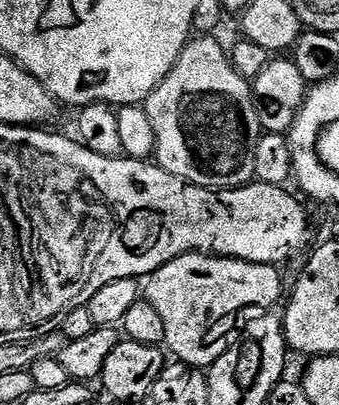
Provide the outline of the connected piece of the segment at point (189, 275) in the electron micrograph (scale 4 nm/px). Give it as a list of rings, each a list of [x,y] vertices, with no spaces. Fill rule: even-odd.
[[[210,252],[182,254],[150,274],[145,282],[145,300],[157,308],[157,316],[165,323],[163,342],[166,349],[171,349],[182,365],[209,368],[237,337],[236,331],[223,326],[223,322],[237,317],[242,310],[266,312],[280,305],[285,286],[283,290],[279,272],[279,266],[218,258]]]

